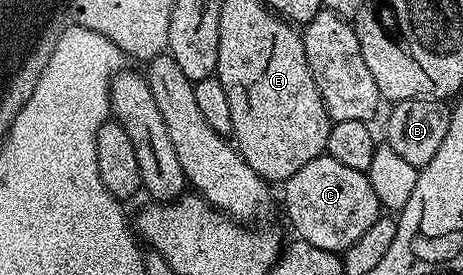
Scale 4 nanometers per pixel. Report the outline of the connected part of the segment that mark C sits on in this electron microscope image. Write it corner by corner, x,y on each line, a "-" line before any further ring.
326,152
310,160
310,164
298,168
294,176
282,183
284,190
284,210
288,213
288,222
299,241
314,248
326,248
343,252
354,244
374,220
382,216
382,207
378,192
370,184
367,173
358,168
350,168
334,160

